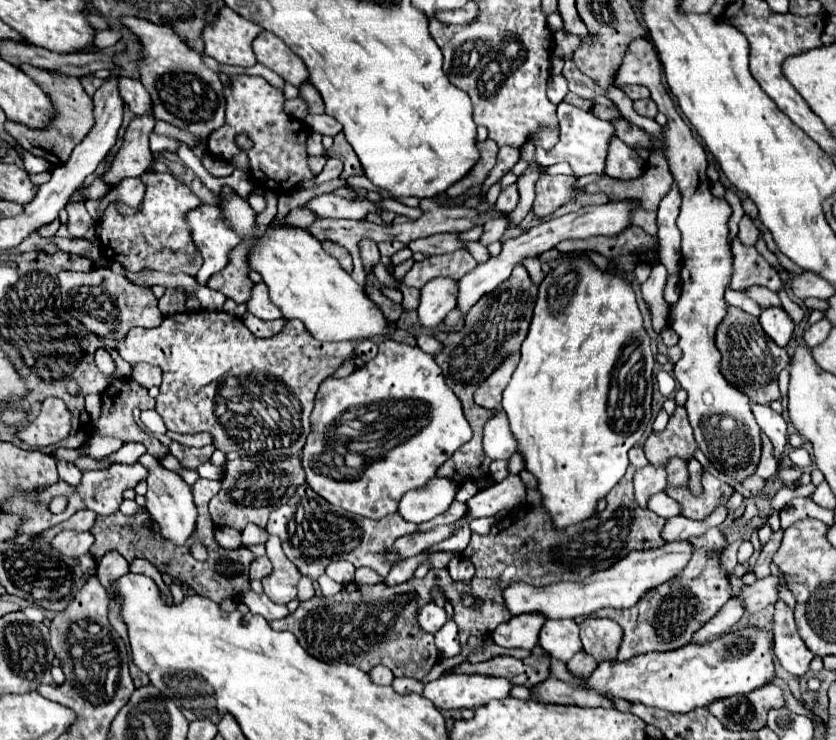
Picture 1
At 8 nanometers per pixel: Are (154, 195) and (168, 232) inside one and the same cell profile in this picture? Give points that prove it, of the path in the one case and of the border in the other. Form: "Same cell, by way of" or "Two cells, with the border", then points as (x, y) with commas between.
Same cell, by way of (173, 211)

